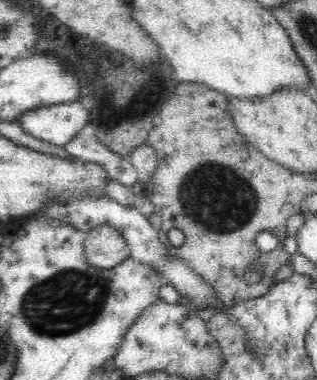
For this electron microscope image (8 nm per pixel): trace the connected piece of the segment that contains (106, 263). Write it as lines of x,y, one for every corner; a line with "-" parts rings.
100,224
86,233
84,254
93,267
109,269
128,259
130,248
119,231
109,224

